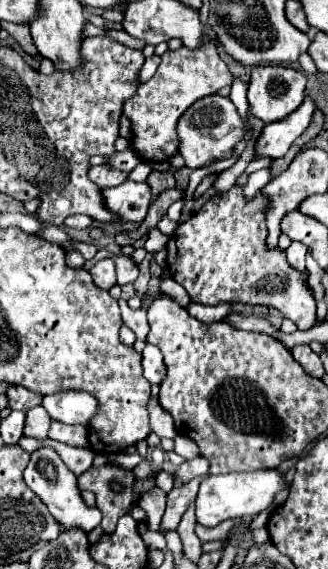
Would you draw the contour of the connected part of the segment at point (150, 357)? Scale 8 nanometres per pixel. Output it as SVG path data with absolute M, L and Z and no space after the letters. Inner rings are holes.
M147 343L143 349L143 375L149 383L161 383L165 377L165 363L163 363L163 355L161 351Z

